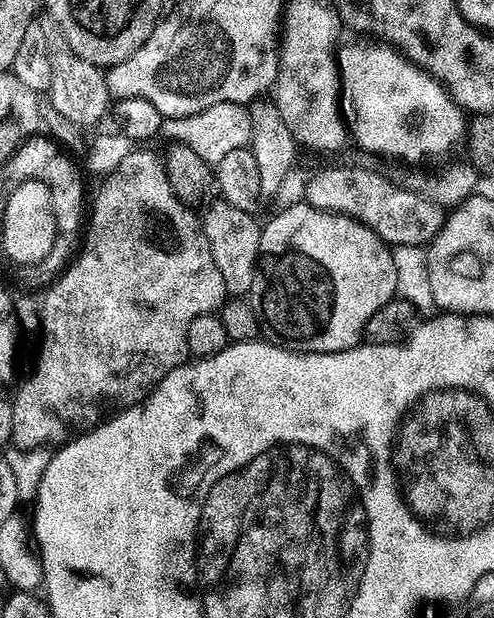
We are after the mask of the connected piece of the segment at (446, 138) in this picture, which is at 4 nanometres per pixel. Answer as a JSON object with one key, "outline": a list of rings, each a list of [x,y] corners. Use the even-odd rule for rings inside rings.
{"outline":[[[354,43],[351,47],[342,45],[338,48],[340,95],[352,120],[353,142],[355,139],[368,151],[400,159],[422,159],[425,155],[442,155],[449,147],[454,147],[457,143],[459,146],[468,130],[468,119],[462,108],[446,92],[446,88],[436,82],[428,72],[421,71],[402,52],[395,51],[389,45],[374,46],[378,47],[361,47],[360,44]]]}

